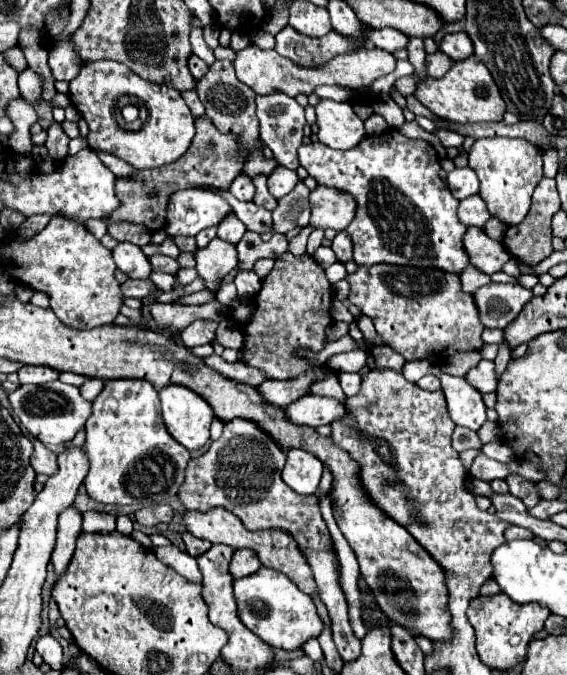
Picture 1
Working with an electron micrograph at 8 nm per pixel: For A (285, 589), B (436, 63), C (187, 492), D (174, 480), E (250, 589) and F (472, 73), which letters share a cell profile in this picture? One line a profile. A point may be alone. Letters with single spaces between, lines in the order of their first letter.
A E
B
C
D
F

